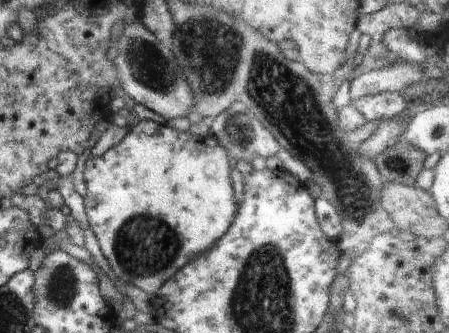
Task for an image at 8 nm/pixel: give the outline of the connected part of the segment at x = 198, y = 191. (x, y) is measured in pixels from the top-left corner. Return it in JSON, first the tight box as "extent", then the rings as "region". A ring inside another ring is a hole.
{"extent":[84,120,238,295],"region":[[[150,120],[139,121],[118,145],[105,151],[101,157],[90,156],[85,163],[85,184],[87,184],[87,194],[84,196],[85,218],[89,223],[90,231],[97,239],[103,256],[107,259],[116,277],[125,284],[135,285],[145,293],[153,295],[177,271],[180,271],[185,265],[205,254],[214,244],[217,244],[217,241],[220,241],[221,237],[224,237],[229,230],[238,209],[234,200],[231,172],[228,156],[222,145],[218,145],[209,139],[197,137],[190,132],[178,132],[167,124],[162,125]]]}

